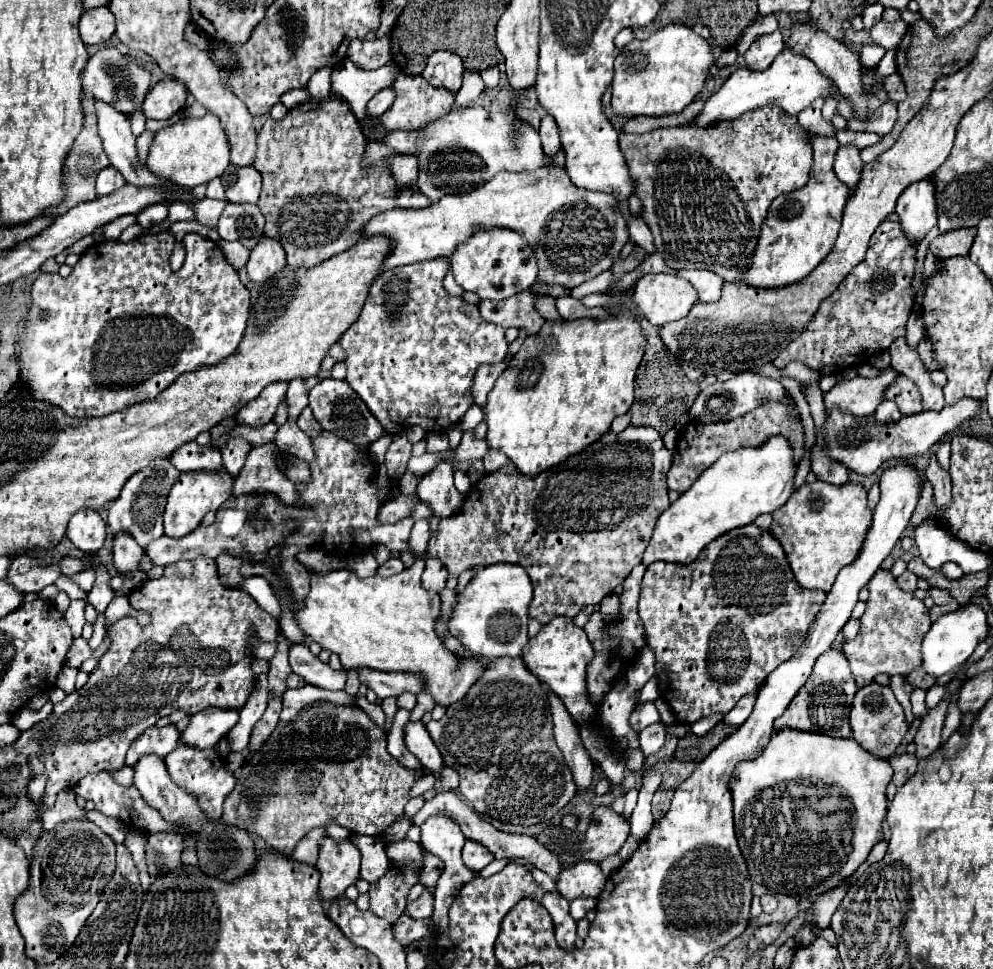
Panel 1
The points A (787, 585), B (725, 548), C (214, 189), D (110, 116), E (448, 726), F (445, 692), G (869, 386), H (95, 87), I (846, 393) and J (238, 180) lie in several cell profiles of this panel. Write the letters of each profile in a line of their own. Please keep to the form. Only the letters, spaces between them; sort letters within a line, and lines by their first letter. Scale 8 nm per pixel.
A B
C
D
E
F
G I
H
J

